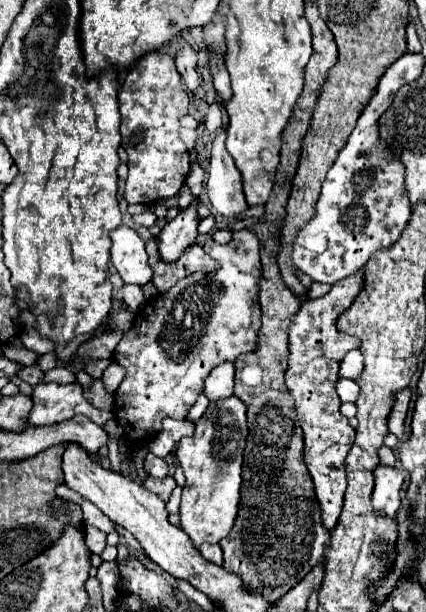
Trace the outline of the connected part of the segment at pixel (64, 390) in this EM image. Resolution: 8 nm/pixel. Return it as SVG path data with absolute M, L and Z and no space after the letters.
M78 382L74 384L38 384L32 394L34 408L28 416L30 426L48 426L62 420L68 420L76 414L90 418L96 424L106 424L114 416L106 416L104 410L94 408L86 398Z

